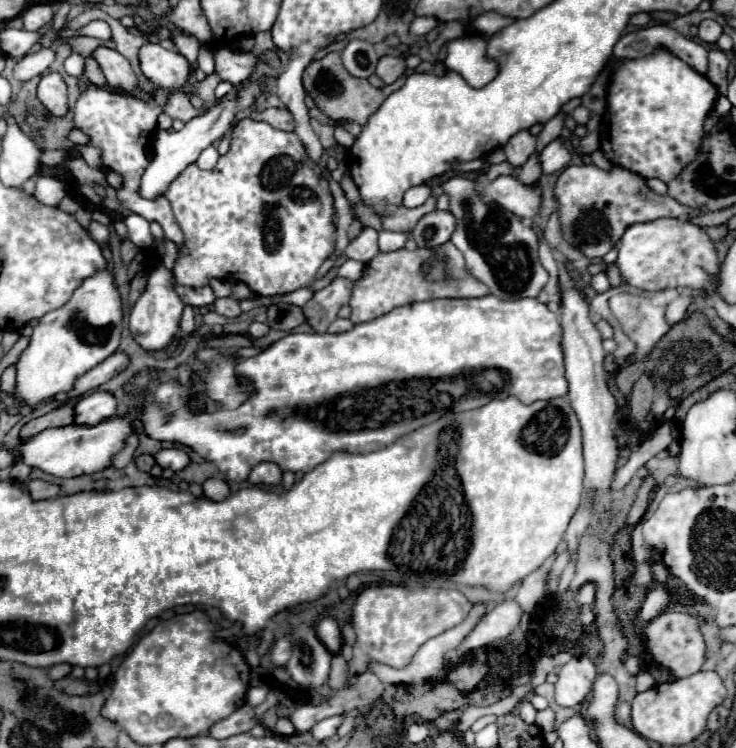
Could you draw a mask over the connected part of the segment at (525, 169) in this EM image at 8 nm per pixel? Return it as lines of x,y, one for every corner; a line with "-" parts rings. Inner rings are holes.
533,154
525,166
521,166
519,174
517,174
517,180
523,184
523,186
535,186
541,178
541,164
539,164
539,156

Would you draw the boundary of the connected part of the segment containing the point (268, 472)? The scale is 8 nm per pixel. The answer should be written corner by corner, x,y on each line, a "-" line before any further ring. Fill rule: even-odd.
261,462
257,464
251,474
249,474
249,482
253,486
279,486
281,484
281,468
273,462

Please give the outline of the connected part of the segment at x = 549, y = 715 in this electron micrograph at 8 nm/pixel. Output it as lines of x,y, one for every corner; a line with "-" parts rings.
547,708
547,710
541,710
541,712
537,712
537,726
543,730
543,732
549,732
549,730
553,730
555,728
555,714
553,714
553,710
551,708

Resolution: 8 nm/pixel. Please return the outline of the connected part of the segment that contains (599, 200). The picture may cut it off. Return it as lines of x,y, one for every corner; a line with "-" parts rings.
593,164
567,166
555,184
555,198
559,206
561,236
565,242
573,244
573,238
581,242
581,252
587,258
603,258
609,250
617,246
623,232
637,222
651,222
659,218
685,218
697,216
699,210
685,208
669,196
655,194
639,174
633,174
621,166
605,172

